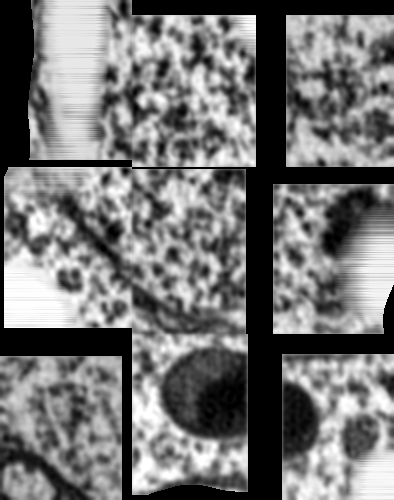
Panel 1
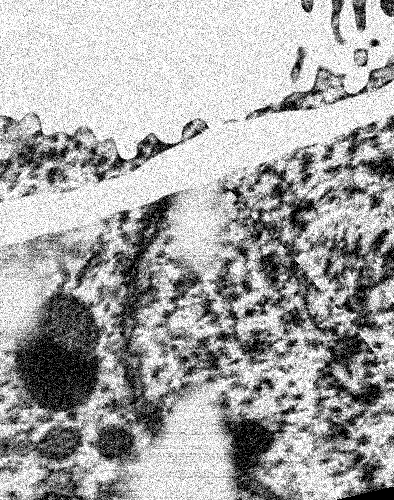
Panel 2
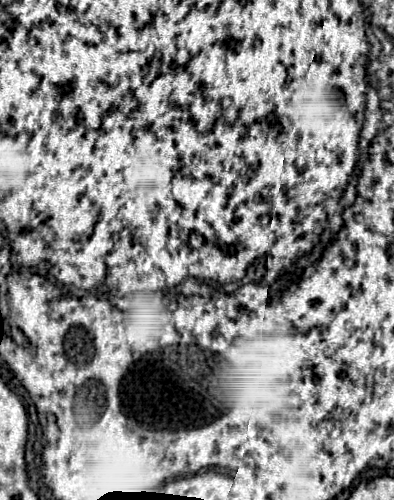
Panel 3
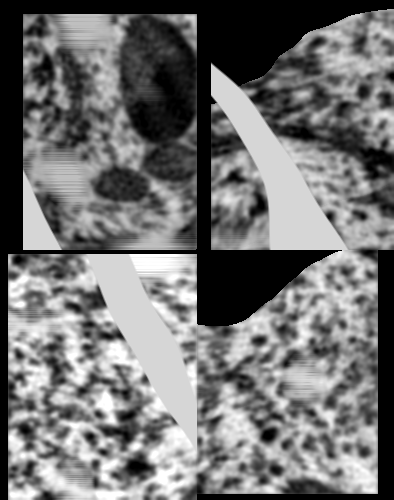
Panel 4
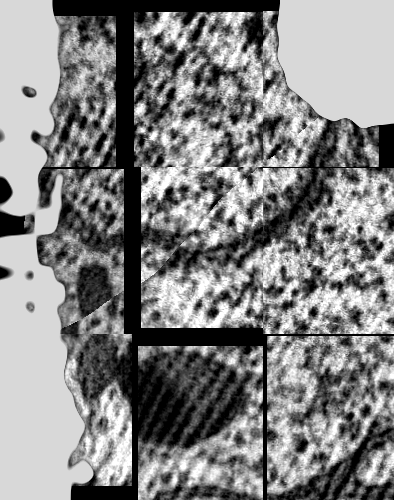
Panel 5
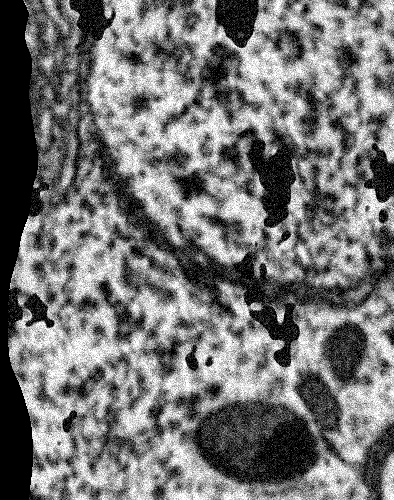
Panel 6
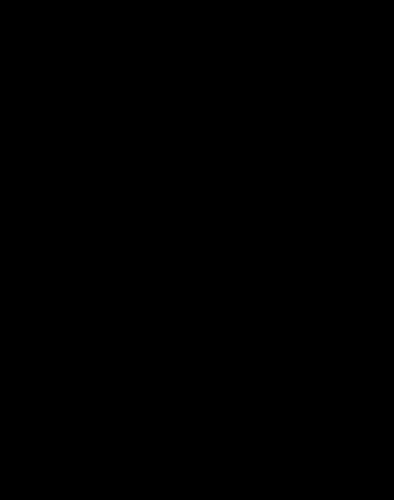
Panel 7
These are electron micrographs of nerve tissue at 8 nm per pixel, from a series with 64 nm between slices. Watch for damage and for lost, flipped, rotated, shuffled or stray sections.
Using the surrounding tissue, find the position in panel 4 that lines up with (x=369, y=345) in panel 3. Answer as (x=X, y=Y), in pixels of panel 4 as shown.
(x=288, y=348)

